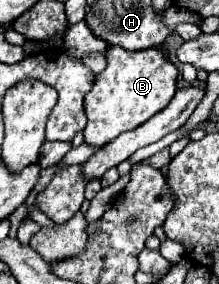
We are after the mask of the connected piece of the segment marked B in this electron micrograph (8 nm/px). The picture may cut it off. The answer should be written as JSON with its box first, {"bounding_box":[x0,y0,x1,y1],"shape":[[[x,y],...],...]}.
{"bounding_box":[84,46,178,146],"shape":[[[108,46],[108,66],[96,74],[92,90],[84,98],[88,124],[84,128],[84,142],[90,146],[104,146],[118,134],[134,130],[144,124],[152,114],[164,110],[176,92],[178,68],[166,58],[162,48],[146,48],[128,52],[120,46]]]}

